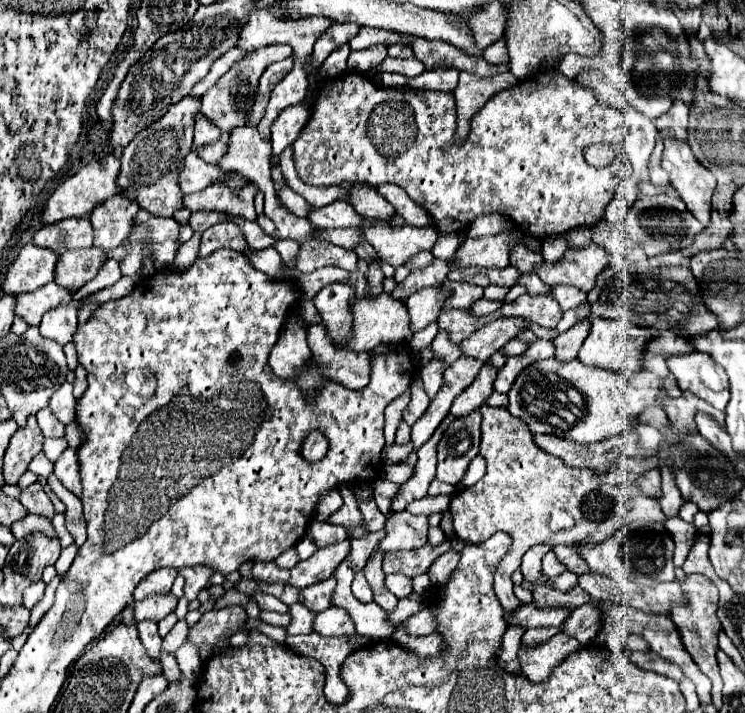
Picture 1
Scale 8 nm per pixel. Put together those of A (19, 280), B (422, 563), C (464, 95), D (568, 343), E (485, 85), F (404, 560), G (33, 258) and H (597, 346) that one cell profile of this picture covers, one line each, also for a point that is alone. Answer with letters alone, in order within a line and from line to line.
A G
B F
C E
D
H

